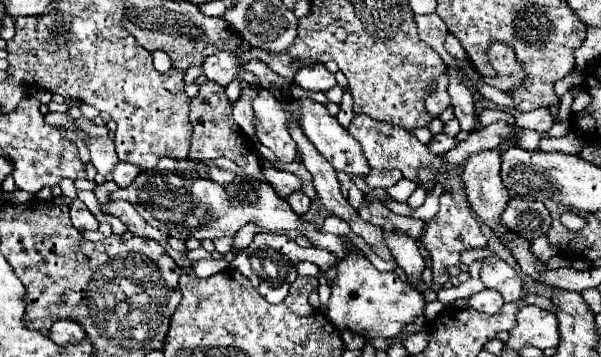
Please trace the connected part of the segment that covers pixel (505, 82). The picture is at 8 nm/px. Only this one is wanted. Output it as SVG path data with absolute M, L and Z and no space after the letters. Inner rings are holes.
M492 43L487 51L490 63L494 66L497 76L484 79L486 83L500 89L502 92L509 92L516 85L525 79L526 73L517 61L514 51L506 43Z

